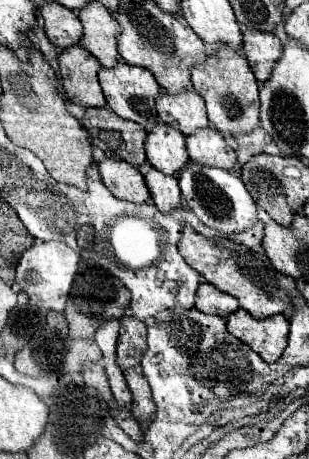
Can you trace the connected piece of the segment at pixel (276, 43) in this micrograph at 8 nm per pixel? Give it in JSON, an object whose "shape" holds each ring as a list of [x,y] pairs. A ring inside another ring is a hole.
{"shape":[[[257,29],[243,31],[243,45],[241,45],[255,77],[263,83],[271,73],[275,61],[281,57],[281,41],[277,35]]]}

